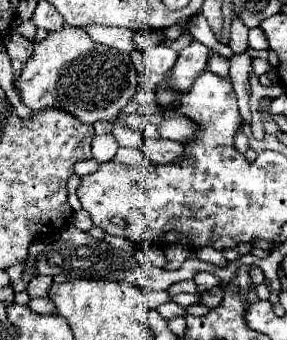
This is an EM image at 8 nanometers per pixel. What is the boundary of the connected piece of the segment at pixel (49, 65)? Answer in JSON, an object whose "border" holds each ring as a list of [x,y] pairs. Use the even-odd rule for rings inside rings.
{"border":[[[63,25],[63,31],[51,31],[47,39],[35,43],[33,57],[23,67],[17,87],[21,101],[31,111],[59,107],[91,125],[121,113],[127,101],[135,95],[137,71],[131,69],[129,54],[95,43],[89,33],[79,27]]]}

